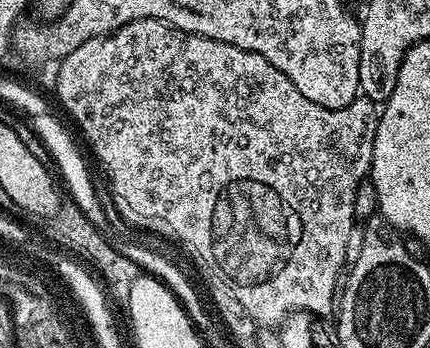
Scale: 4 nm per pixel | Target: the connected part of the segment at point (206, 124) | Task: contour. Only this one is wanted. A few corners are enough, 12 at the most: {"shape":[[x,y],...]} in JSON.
{"shape":[[135,19],[56,95],[128,227],[333,314],[377,104]]}

